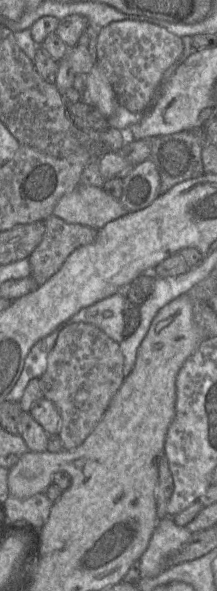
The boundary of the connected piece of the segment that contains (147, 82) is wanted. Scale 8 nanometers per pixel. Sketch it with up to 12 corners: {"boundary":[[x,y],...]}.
{"boundary":[[148,22],[99,29],[94,64],[139,113],[182,39]]}

